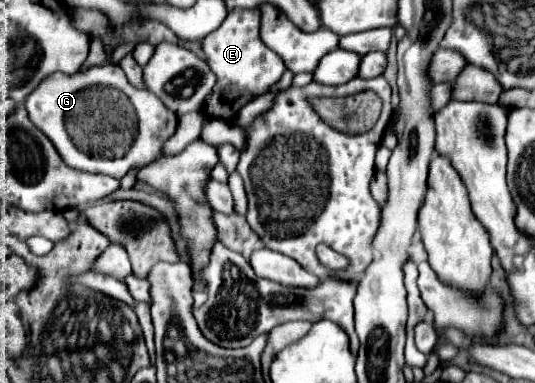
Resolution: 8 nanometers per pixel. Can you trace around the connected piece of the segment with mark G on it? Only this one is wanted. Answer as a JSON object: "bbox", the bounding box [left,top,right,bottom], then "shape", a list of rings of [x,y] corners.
{"bbox":[25,63,177,179],"shape":[[[107,63],[75,75],[49,75],[25,101],[29,119],[41,129],[63,161],[79,171],[121,179],[131,167],[143,167],[161,155],[161,143],[177,129],[177,115],[151,91],[133,87],[119,65]]]}

